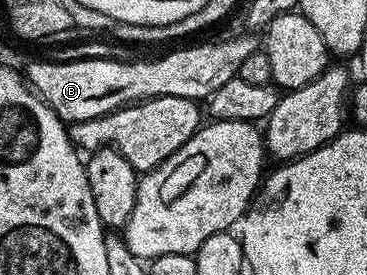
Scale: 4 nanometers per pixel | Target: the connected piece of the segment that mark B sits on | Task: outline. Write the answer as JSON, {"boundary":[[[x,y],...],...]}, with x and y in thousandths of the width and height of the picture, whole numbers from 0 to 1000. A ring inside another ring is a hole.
{"boundary":[[[668,124],[632,127],[591,156],[490,171],[482,185],[452,189],[439,215],[381,215],[373,229],[324,229],[286,207],[221,207],[163,229],[109,215],[79,236],[71,284],[76,313],[185,455],[264,433],[341,382],[433,345],[561,367],[602,309],[616,309],[616,295],[646,284],[670,207],[700,185],[700,131]]]}

